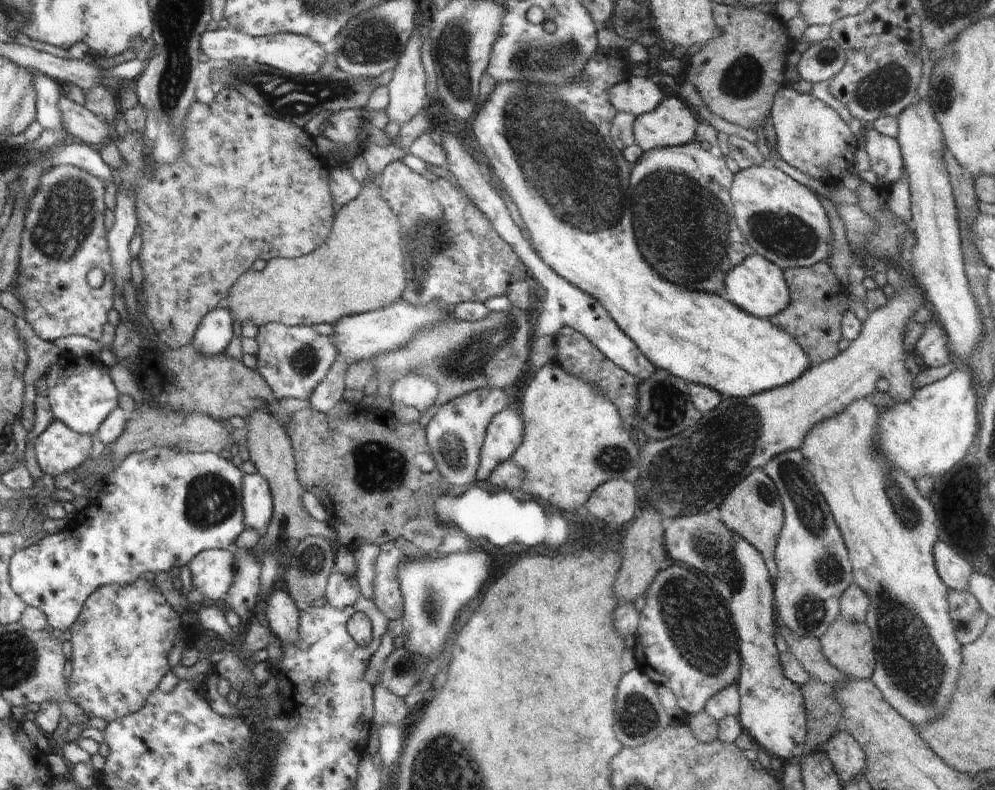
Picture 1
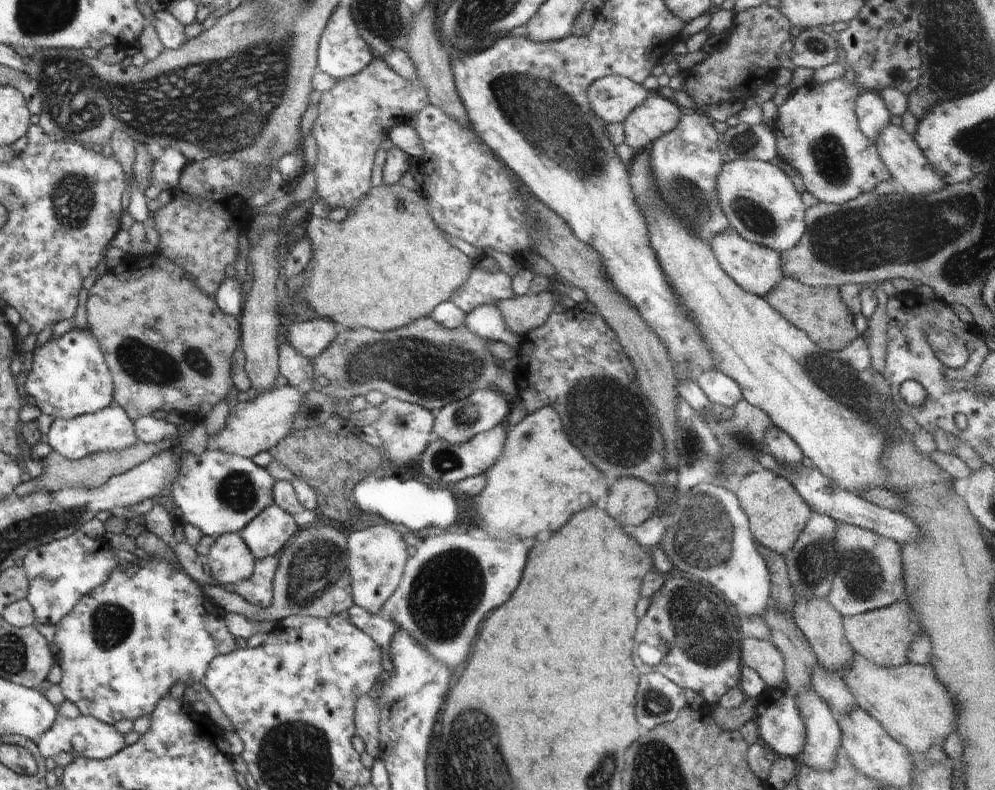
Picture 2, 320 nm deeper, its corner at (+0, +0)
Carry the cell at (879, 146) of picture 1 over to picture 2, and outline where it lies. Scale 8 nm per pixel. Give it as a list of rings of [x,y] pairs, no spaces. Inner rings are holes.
[[[866,91],[859,94],[855,113],[864,136],[875,143],[881,128],[890,122],[891,112],[886,108],[880,92]]]

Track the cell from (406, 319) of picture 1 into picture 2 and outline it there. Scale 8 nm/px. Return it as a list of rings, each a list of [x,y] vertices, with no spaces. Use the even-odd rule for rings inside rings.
[[[312,319],[303,323],[289,323],[283,327],[285,340],[302,356],[315,359],[336,338],[338,326],[329,319]]]

